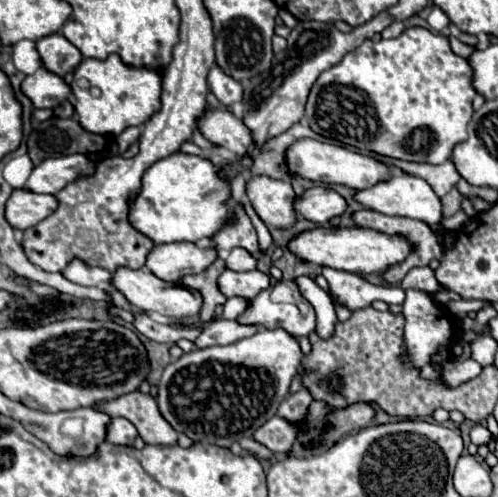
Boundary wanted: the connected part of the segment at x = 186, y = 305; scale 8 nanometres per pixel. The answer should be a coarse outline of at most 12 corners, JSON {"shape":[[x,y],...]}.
{"shape":[[117,267],[111,285],[147,313],[195,317],[201,295],[147,269]]}

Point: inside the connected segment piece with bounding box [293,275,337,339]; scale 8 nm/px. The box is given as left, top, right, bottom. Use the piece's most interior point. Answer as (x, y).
(326, 318)

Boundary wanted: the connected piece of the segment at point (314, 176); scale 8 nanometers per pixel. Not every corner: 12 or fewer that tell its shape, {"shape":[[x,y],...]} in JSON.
{"shape":[[315,139],[285,151],[291,175],[351,189],[391,177],[373,157]]}

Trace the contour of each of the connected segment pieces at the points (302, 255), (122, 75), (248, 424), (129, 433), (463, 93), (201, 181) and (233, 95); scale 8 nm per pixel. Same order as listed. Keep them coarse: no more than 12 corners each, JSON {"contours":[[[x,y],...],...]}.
{"contours":[[[315,227],[287,249],[349,273],[383,273],[411,245],[361,227]],[[111,53],[73,73],[79,125],[119,135],[159,109],[161,73]],[[283,329],[183,353],[159,411],[231,447],[277,413],[301,357]],[[113,417],[107,425],[107,441],[133,445],[137,429],[123,417]],[[411,27],[319,75],[315,133],[439,165],[467,139],[469,63]],[[173,153],[143,175],[129,223],[153,243],[211,237],[229,185]],[[219,67],[209,71],[213,95],[231,105],[243,99],[239,81]]]}

